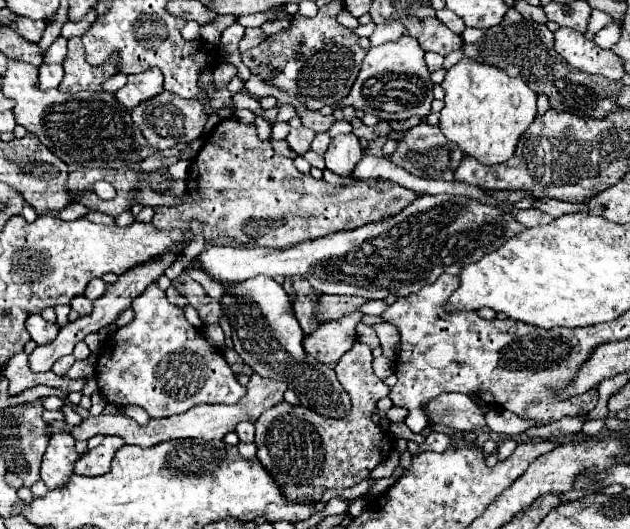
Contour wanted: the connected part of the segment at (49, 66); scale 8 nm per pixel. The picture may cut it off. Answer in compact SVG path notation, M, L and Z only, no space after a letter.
M42 63L38 67L38 71L40 71L40 89L42 91L58 87L58 83L62 81L62 75L64 75L62 65L58 65L58 63Z

